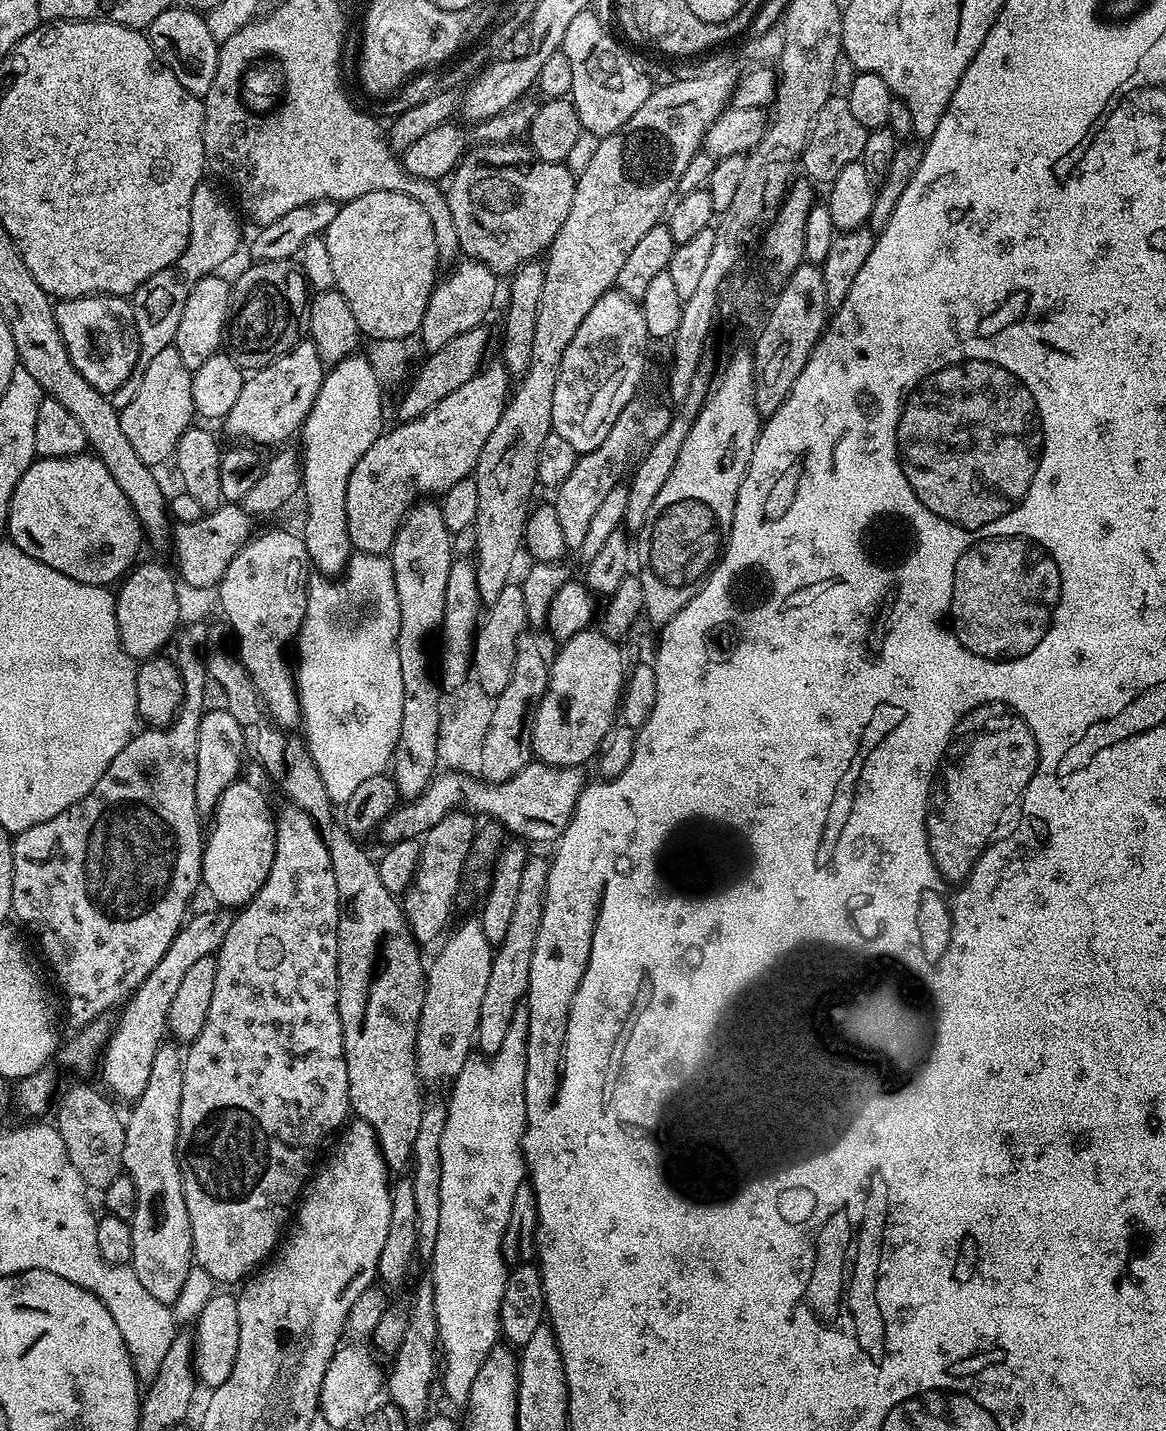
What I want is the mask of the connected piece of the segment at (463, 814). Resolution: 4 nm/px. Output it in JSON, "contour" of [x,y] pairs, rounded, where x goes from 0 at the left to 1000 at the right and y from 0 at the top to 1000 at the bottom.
{"contour":[[[398,566],[385,567],[374,577],[369,577],[369,580],[364,582],[360,587],[360,604],[357,606],[353,620],[346,624],[345,634],[346,641],[350,643],[350,649],[353,651],[353,656],[361,660],[369,659],[377,651],[380,652],[385,648],[384,642],[388,640],[388,631],[391,629],[391,623],[395,621],[395,614],[398,612],[398,606],[401,605],[401,601],[403,602],[405,598],[405,589],[408,588],[410,581],[408,573],[407,570]]]}

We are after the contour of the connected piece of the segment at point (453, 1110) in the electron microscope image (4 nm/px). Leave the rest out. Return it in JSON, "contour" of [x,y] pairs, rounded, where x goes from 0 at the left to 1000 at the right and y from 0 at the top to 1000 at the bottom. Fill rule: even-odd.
{"contour":[[[447,700],[437,711],[437,720],[424,737],[413,739],[406,737],[387,755],[388,767],[383,769],[383,790],[379,790],[379,846],[376,850],[376,868],[369,881],[369,894],[372,899],[372,918],[377,941],[381,945],[381,973],[388,981],[401,982],[403,969],[413,957],[413,952],[430,936],[429,913],[434,901],[437,884],[432,883],[431,862],[437,851],[441,832],[450,827],[451,817],[448,795],[451,787],[451,728],[453,727],[453,702]]]}

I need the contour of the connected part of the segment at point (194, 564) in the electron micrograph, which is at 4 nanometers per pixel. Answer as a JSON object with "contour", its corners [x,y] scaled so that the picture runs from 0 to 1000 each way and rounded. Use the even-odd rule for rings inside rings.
{"contour":[[[192,351],[189,354],[179,357],[170,365],[151,366],[148,370],[147,379],[151,380],[151,397],[154,405],[165,410],[184,411],[189,407],[197,390],[218,374],[217,361],[202,351]]]}

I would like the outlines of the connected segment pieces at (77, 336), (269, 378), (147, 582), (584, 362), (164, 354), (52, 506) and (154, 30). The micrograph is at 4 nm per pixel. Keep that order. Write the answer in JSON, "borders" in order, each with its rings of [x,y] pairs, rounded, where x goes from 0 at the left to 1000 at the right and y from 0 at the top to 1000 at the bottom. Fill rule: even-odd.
{"borders":[[[[68,207],[51,210],[47,217],[50,231],[57,239],[57,247],[60,247],[63,259],[67,259],[77,270],[90,275],[97,275],[110,265],[114,265],[118,257],[119,233],[117,233],[112,212],[107,208]]],[[[267,236],[258,237],[245,247],[233,252],[226,257],[220,257],[210,265],[208,275],[201,281],[201,287],[194,291],[196,302],[207,305],[207,308],[217,311],[240,310],[255,304],[265,287],[273,278],[273,273],[278,266],[280,255],[274,251]]],[[[120,393],[102,406],[103,414],[100,413],[99,417],[103,450],[108,454],[108,457],[117,463],[140,456],[144,447],[150,443],[151,437],[155,435],[151,414],[153,405],[147,399],[145,400],[137,394]]],[[[526,203],[516,205],[513,211],[509,211],[506,219],[499,222],[499,228],[489,236],[489,242],[485,242],[485,247],[482,247],[482,256],[479,256],[479,267],[475,267],[475,284],[473,284],[473,300],[482,303],[489,312],[492,312],[495,317],[509,316],[520,309],[520,303],[530,295],[530,289],[533,289],[536,284],[546,279],[545,270],[552,263],[552,242],[557,240],[554,231],[554,222],[551,222],[548,212],[538,207],[536,204]]],[[[150,242],[136,245],[129,253],[122,257],[116,266],[117,275],[102,286],[105,303],[108,303],[115,317],[129,326],[141,324],[148,321],[153,306],[160,299],[166,298],[168,284],[165,275],[166,258],[156,253]]],[[[81,317],[28,321],[22,331],[15,334],[15,340],[12,340],[5,375],[23,389],[39,393],[39,396],[63,404],[63,407],[90,410],[99,409],[117,393],[120,377],[122,380],[122,370],[108,345],[101,342],[94,328]]],[[[148,4],[139,7],[139,10],[127,17],[125,24],[137,39],[137,43],[148,50],[149,55],[153,55],[153,57],[156,57],[163,66],[174,68],[184,58],[189,40],[189,31],[184,24],[180,24],[178,13],[164,4]]]]}

